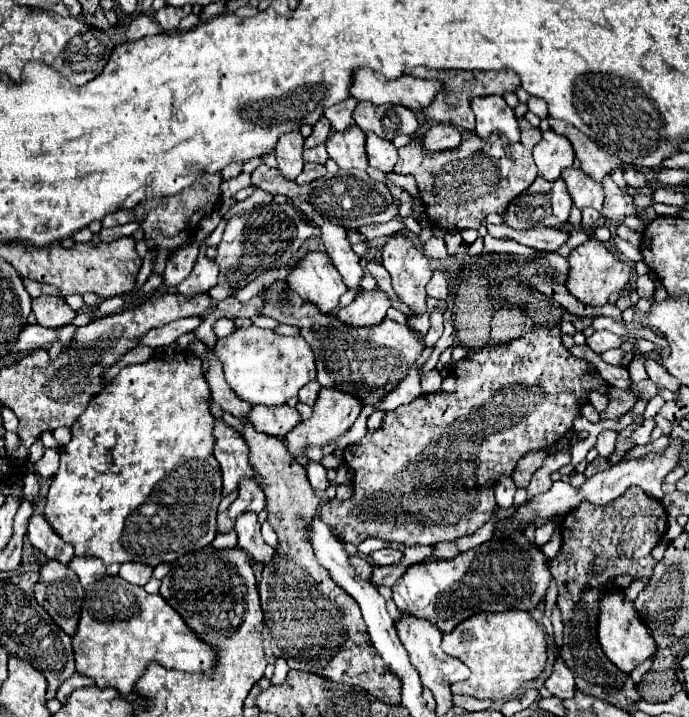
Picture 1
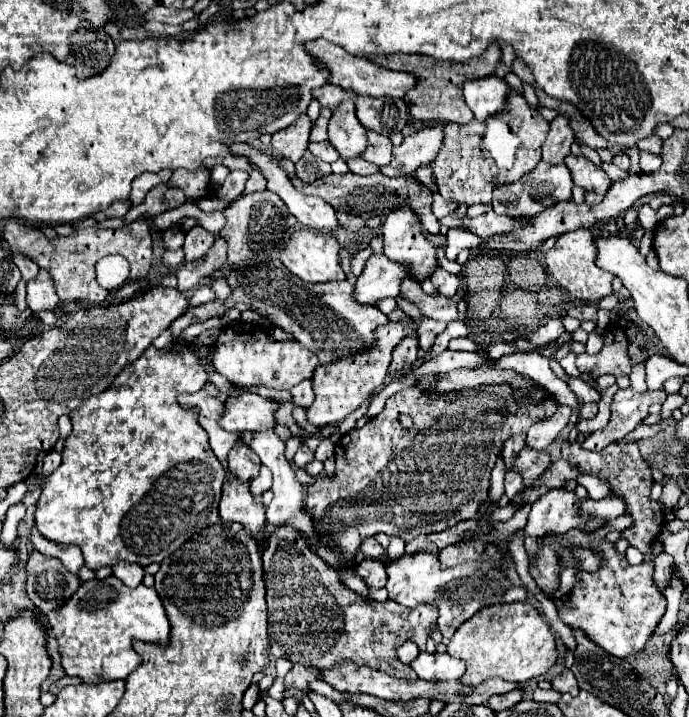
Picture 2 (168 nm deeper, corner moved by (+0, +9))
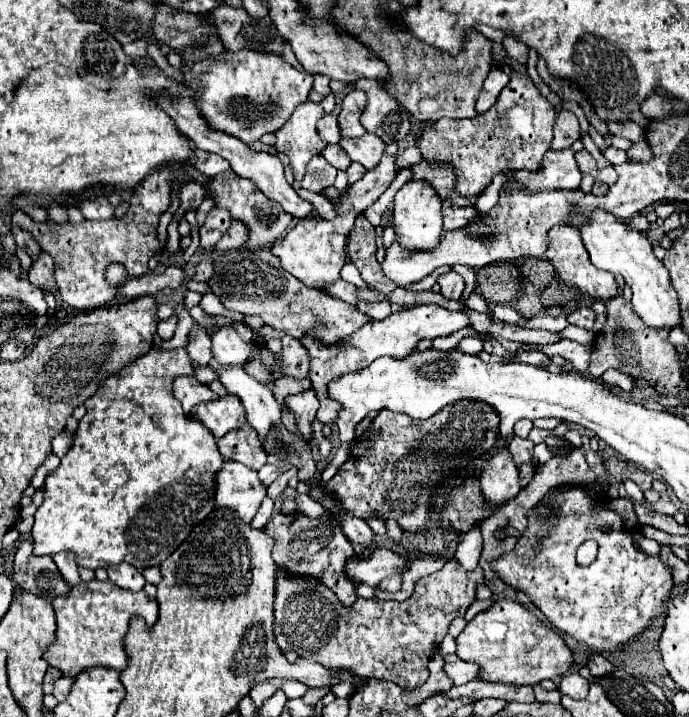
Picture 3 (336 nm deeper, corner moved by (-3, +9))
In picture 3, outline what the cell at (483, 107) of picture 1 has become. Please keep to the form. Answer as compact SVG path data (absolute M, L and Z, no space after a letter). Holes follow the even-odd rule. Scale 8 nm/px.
M496 66L490 70L488 78L484 80L480 98L478 98L478 102L476 102L476 112L478 112L478 114L482 114L482 112L486 112L488 108L494 106L494 102L498 100L498 94L500 94L502 88L508 84L508 80L510 80L510 76L508 76L506 72L502 72L502 70L498 70Z

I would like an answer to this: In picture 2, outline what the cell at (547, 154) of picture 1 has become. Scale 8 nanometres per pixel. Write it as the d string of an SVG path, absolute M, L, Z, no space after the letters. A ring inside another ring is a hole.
M557 116L551 122L551 130L547 134L547 140L541 148L543 162L547 164L561 164L569 156L569 146L575 142L573 130L569 128L569 120L565 116Z

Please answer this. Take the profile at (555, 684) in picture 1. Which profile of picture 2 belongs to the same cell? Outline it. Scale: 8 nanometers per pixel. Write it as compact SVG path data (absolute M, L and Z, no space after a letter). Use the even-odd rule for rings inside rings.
M565 668L559 676L555 676L551 680L551 686L557 690L557 692L569 692L571 696L575 696L579 692L579 686L577 686L577 680L573 676L573 672L569 668Z

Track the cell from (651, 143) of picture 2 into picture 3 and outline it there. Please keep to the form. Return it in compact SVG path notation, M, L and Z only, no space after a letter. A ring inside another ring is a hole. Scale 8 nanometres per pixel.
M610 122L608 124L608 130L610 134L618 134L618 136L624 136L628 138L630 142L638 142L638 140L644 140L644 128L634 124L634 122L624 122L624 124L618 124L618 122Z

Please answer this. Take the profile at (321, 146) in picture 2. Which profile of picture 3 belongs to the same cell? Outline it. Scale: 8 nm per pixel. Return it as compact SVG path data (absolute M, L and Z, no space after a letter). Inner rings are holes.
M330 144L330 146L326 146L326 150L322 152L322 156L334 166L334 168L338 168L338 170L348 170L348 166L352 164L352 160L350 160L350 156L338 146L338 144Z

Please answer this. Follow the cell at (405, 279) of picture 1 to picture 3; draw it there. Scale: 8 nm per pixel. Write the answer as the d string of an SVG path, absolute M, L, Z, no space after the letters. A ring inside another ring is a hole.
M426 180L406 182L394 196L394 232L410 250L434 250L442 232L442 200Z

